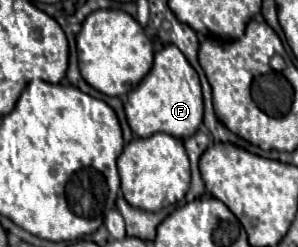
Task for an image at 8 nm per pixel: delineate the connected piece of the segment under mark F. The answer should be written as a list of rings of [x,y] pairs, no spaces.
[[[166,45],[160,53],[156,53],[150,73],[142,79],[142,83],[134,91],[128,93],[124,109],[128,125],[136,137],[168,133],[176,139],[188,139],[198,131],[204,113],[200,79],[176,45]]]

